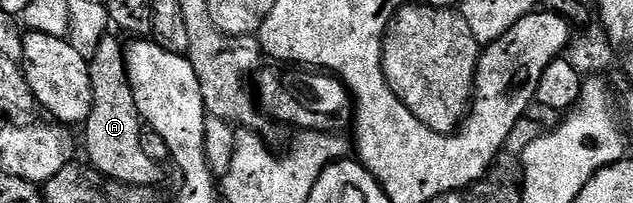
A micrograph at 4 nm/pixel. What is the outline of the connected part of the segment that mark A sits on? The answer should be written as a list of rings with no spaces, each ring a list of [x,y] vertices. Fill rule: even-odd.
[[[106,33],[92,57],[88,58],[93,106],[90,107],[89,117],[83,122],[85,149],[89,152],[90,163],[103,176],[122,181],[125,187],[145,187],[150,184],[149,177],[156,175],[159,165],[143,153],[143,122],[141,112],[137,110],[133,88],[129,86],[125,49],[112,35]]]

